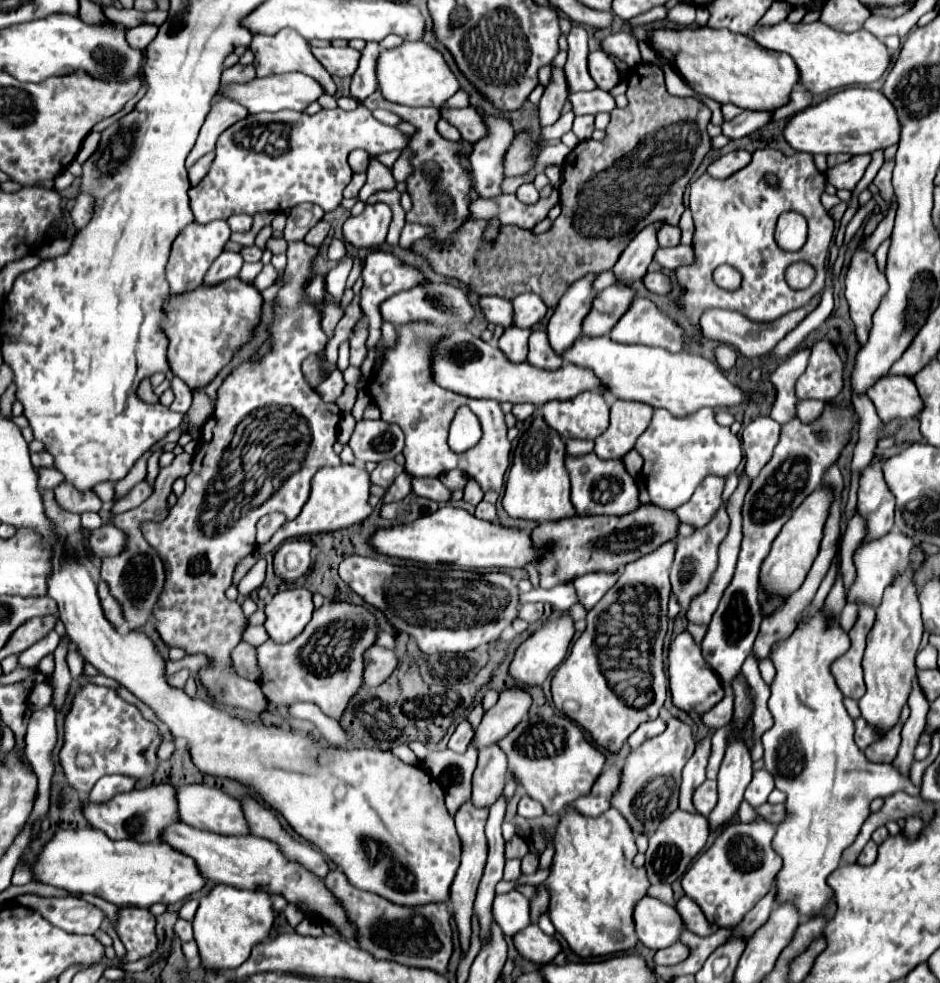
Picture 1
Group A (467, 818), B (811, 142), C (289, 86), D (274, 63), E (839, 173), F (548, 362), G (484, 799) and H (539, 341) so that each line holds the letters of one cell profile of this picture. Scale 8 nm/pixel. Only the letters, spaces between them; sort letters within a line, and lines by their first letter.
A
B
C
D
E
F H
G

